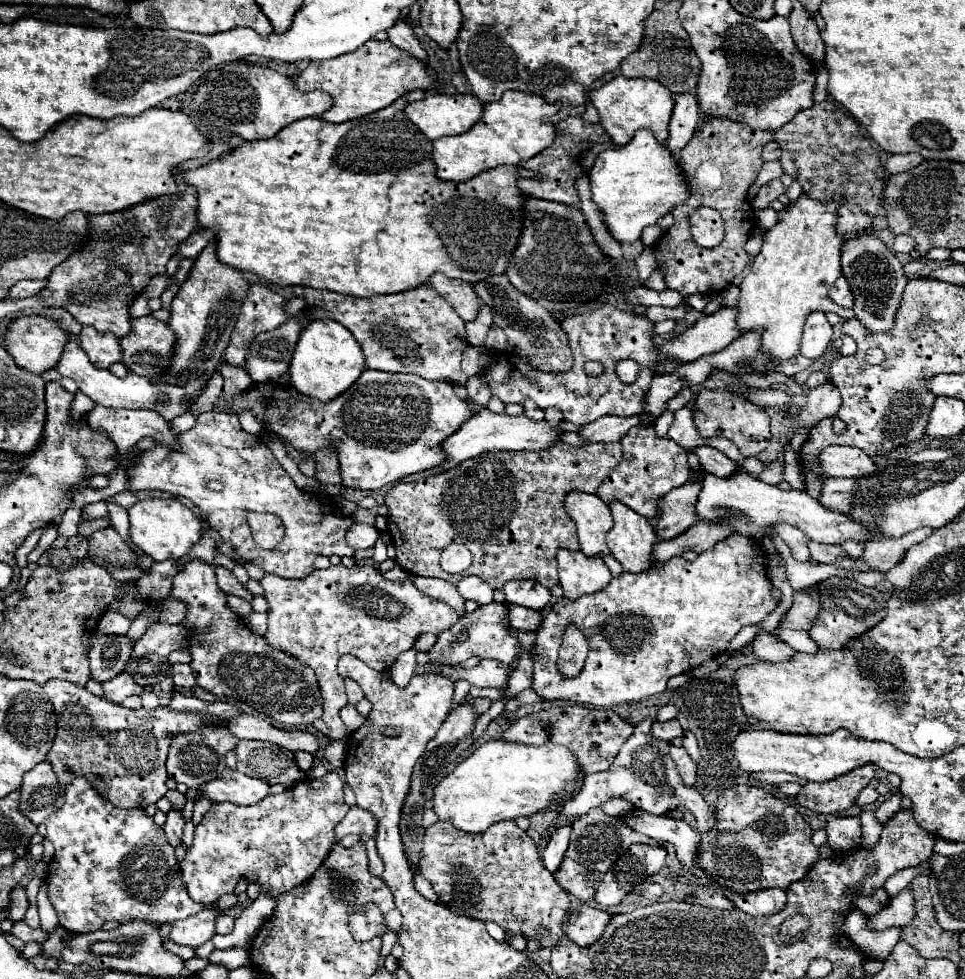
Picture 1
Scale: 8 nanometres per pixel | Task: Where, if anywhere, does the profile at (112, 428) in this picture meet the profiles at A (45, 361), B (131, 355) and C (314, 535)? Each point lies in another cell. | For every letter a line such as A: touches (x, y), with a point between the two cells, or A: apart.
A: apart
B: apart
C: touches (169, 445)

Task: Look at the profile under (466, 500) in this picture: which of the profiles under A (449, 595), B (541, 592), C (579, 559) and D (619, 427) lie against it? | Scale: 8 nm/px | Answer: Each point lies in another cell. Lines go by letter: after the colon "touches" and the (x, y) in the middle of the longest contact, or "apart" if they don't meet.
A: touches (434, 577)
B: touches (528, 579)
C: touches (557, 561)
D: touches (602, 442)

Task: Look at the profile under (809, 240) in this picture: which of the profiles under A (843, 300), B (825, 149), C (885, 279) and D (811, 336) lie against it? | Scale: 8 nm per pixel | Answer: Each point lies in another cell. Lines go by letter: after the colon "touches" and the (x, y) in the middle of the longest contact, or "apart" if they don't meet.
A: touches (832, 299)
B: touches (836, 211)
C: touches (839, 256)
D: touches (804, 325)

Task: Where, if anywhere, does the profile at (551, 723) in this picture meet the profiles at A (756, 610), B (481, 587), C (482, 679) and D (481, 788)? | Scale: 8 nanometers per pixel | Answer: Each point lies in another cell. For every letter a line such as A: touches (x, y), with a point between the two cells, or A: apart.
A: touches (582, 704)
B: apart
C: apart
D: touches (545, 743)

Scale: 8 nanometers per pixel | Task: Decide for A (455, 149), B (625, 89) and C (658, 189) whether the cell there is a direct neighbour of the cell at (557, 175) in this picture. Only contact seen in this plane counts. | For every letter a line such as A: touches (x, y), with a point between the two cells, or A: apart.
A: touches (541, 149)
B: touches (606, 134)
C: touches (596, 156)

